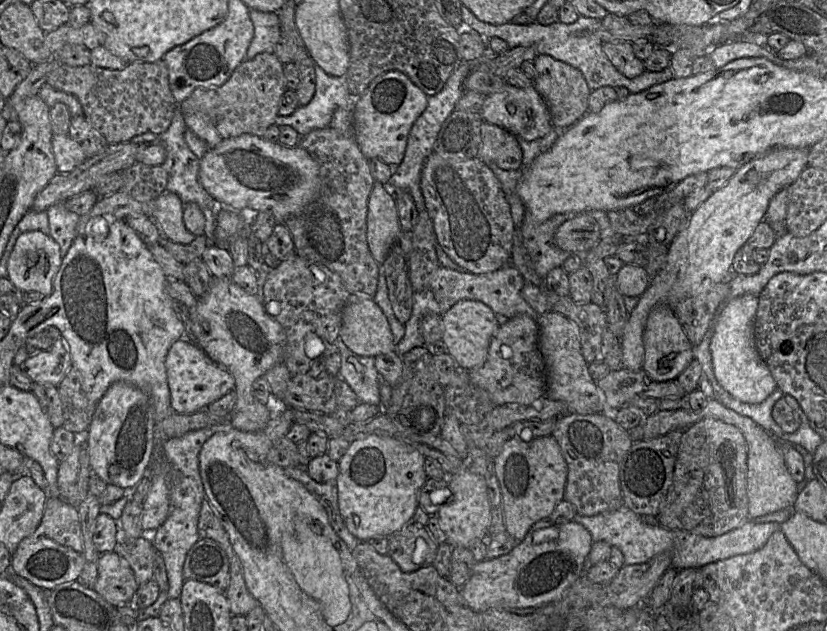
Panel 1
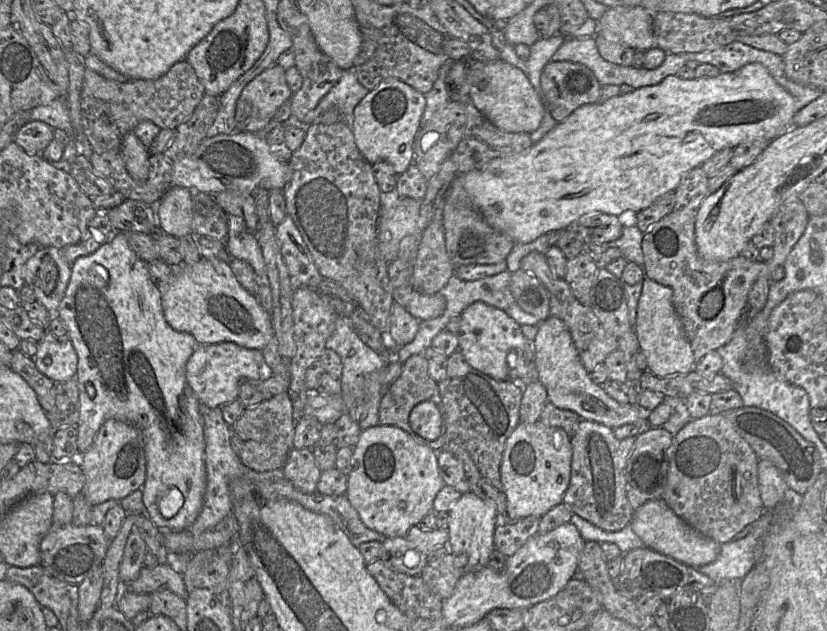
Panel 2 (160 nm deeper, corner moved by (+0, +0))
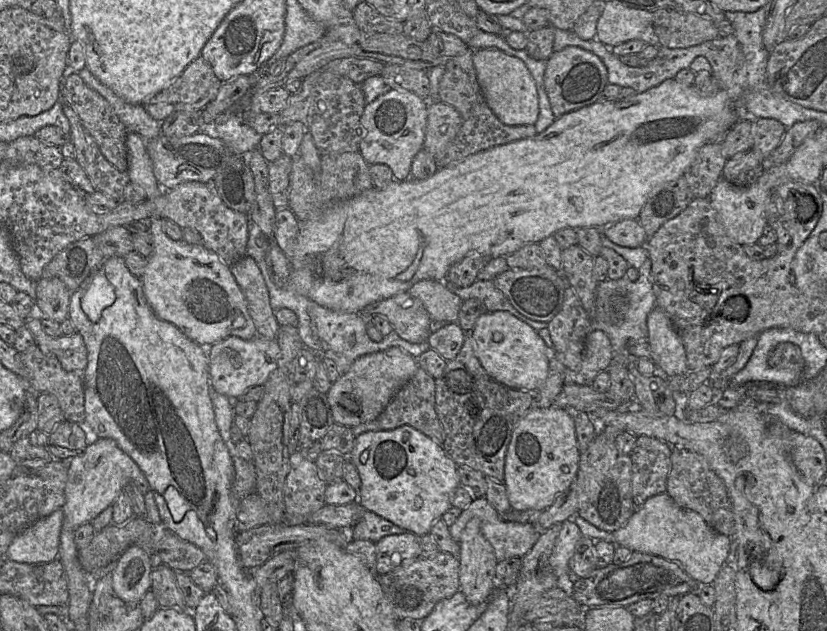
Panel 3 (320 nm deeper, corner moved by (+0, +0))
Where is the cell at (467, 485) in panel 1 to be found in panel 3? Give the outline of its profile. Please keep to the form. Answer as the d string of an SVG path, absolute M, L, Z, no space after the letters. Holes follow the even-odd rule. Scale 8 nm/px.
M473 517L459 541L460 591L466 600L479 605L488 602L497 586L497 559L492 545L483 536L481 520Z

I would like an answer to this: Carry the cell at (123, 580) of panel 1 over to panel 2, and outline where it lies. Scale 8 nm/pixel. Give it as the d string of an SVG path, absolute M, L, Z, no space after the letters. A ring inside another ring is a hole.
M157 564L153 568L143 567L138 577L129 582L122 583L126 590L137 594L151 594L159 590L169 590L186 600L188 591L183 581L183 575L165 564Z

